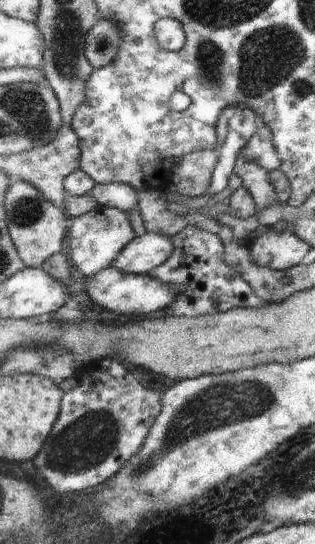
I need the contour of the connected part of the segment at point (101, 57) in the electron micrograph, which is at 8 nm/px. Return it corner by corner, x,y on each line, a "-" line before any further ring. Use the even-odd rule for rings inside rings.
100,18
86,36
85,56
93,69
109,64
120,43
120,28
113,20

